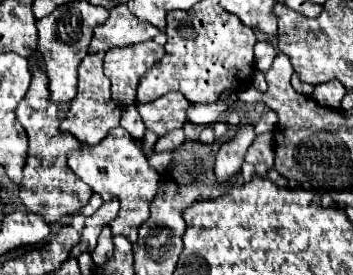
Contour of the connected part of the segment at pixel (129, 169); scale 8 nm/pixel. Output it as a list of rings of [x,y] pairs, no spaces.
[[[115,127],[99,145],[81,145],[77,153],[69,153],[69,167],[73,169],[73,173],[77,173],[81,181],[85,181],[93,189],[93,193],[101,195],[103,201],[110,201],[117,195],[121,209],[109,225],[111,233],[125,235],[131,243],[135,243],[137,229],[149,219],[149,203],[157,195],[159,183],[159,173],[149,165],[135,139],[123,127]]]

